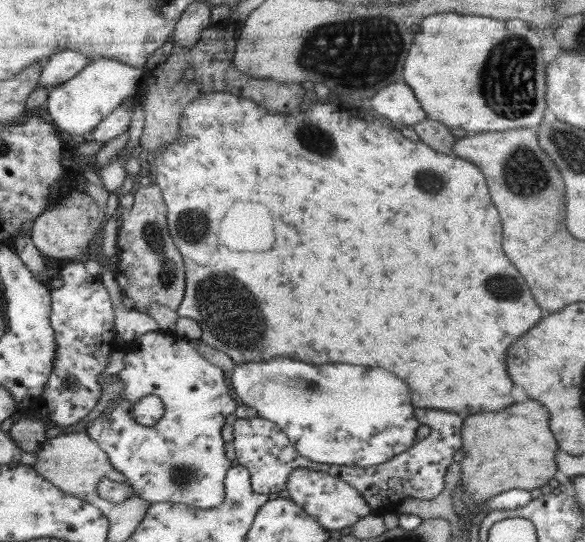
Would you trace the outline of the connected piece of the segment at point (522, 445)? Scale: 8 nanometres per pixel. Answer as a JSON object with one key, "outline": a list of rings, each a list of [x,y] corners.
{"outline":[[[528,399],[524,403],[514,403],[504,411],[470,415],[464,421],[460,483],[465,491],[462,493],[463,513],[458,513],[463,526],[470,525],[470,519],[486,499],[512,489],[532,491],[536,487],[544,487],[550,479],[557,477],[559,470],[555,457],[559,447],[550,433],[548,417],[549,413],[538,405],[538,401]]]}

